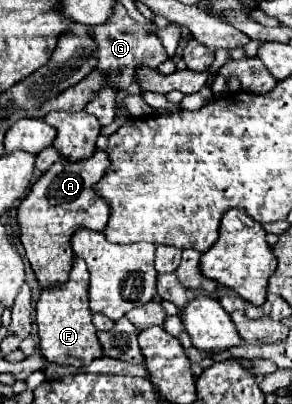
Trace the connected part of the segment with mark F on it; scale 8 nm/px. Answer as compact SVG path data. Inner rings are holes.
M74 259L68 283L54 289L44 289L38 299L36 325L40 337L40 353L50 363L82 369L88 367L94 359L104 357L96 329L92 325L92 313L88 309L88 277L90 273L86 263Z

